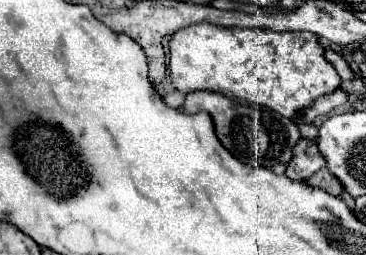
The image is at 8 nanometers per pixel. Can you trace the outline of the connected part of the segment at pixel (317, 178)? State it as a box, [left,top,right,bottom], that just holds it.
[304,168,342,196]

